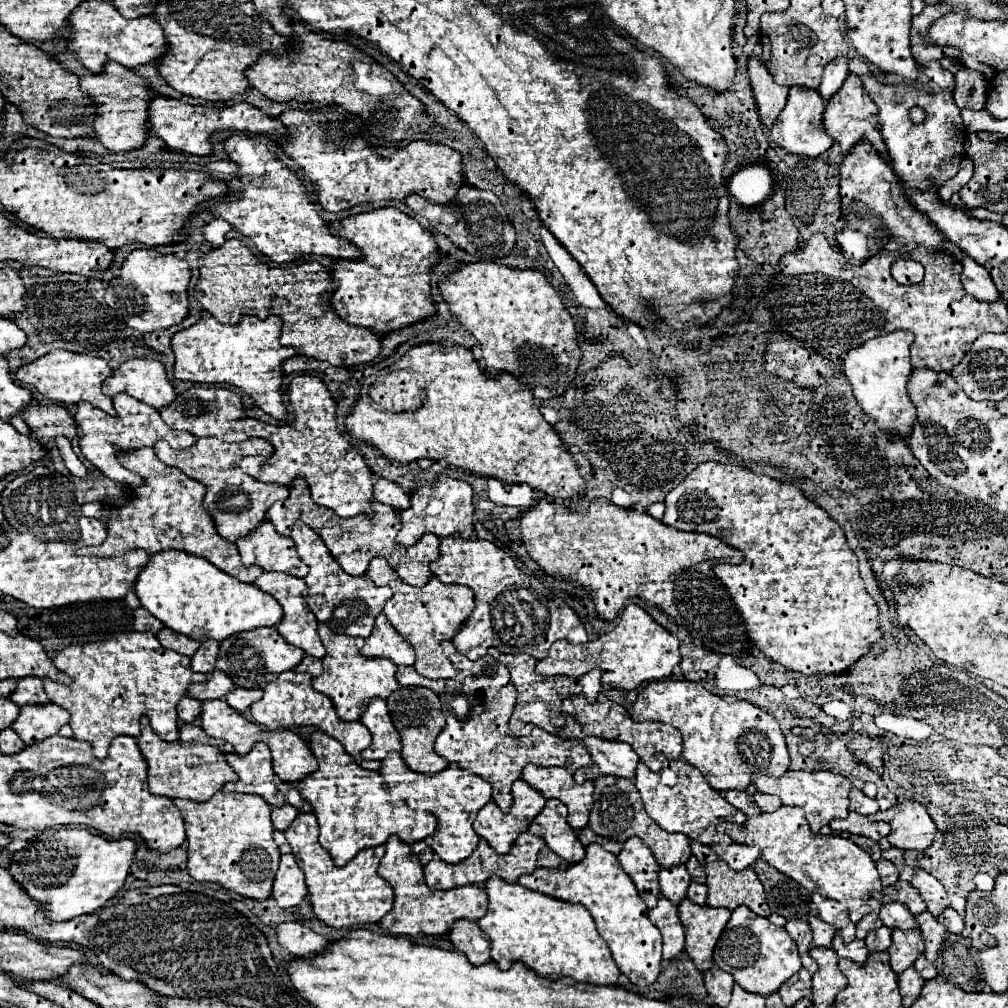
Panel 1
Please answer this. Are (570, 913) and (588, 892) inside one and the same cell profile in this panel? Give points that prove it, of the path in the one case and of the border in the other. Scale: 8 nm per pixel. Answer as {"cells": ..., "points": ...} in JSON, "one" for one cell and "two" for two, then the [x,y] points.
{"cells":"two","points":[[523,886],[563,902],[582,904],[593,917],[597,930],[601,938],[609,946],[610,951]]}

